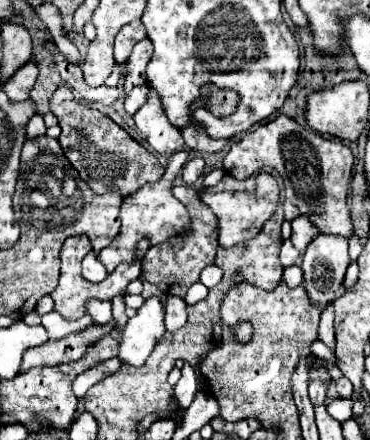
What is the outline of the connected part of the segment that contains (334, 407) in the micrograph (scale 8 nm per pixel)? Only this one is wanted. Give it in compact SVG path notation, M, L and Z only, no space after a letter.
M333 398L331 403L326 406L329 416L333 416L335 420L343 422L347 418L351 418L351 406L353 406L353 400L345 400L345 398Z

